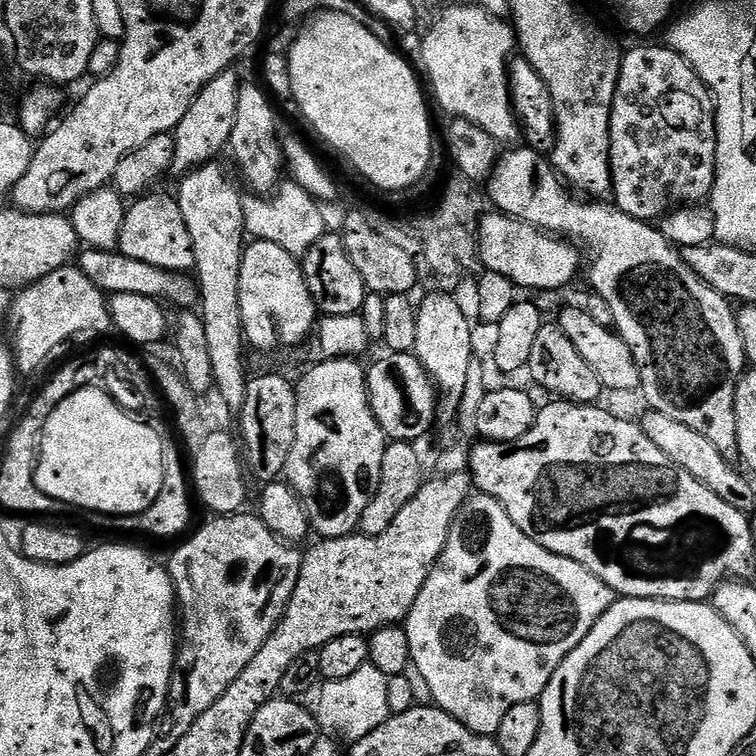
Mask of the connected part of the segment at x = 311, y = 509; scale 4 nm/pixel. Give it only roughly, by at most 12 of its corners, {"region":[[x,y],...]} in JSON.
{"region":[[356,358],[296,389],[283,479],[308,527],[353,535],[386,437]]}

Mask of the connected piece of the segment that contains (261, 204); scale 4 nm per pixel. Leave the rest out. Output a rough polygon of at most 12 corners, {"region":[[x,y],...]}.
{"region":[[293,180],[244,196],[245,233],[302,258],[326,234]]}

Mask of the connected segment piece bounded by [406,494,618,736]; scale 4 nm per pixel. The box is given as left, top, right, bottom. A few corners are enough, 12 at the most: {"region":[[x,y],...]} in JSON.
{"region":[[494,497],[406,631],[432,704],[495,736],[616,603]]}

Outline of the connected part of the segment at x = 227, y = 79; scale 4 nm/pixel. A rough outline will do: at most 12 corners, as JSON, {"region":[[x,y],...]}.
{"region":[[218,74],[176,127],[172,172],[213,163],[229,147],[242,83]]}

